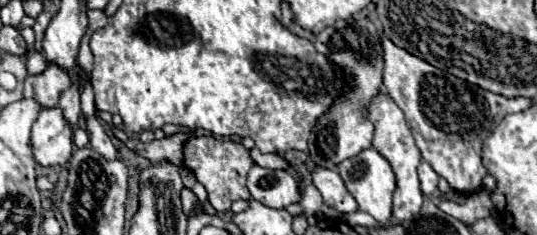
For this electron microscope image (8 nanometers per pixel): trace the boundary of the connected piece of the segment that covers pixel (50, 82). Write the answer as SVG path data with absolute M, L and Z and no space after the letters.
M47 65L39 75L27 75L25 97L37 99L43 107L55 107L63 89L71 85L69 73L57 69L57 65Z

